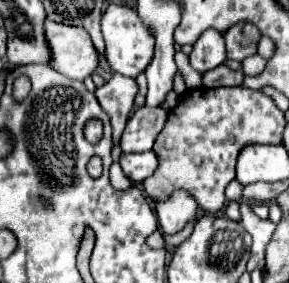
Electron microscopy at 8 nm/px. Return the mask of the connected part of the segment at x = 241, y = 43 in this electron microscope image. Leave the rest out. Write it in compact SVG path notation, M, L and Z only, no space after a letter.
M236 24L232 26L226 34L224 34L224 40L226 40L226 50L228 50L228 58L230 60L244 60L252 54L256 54L256 40L258 40L258 30L248 26L248 24Z

